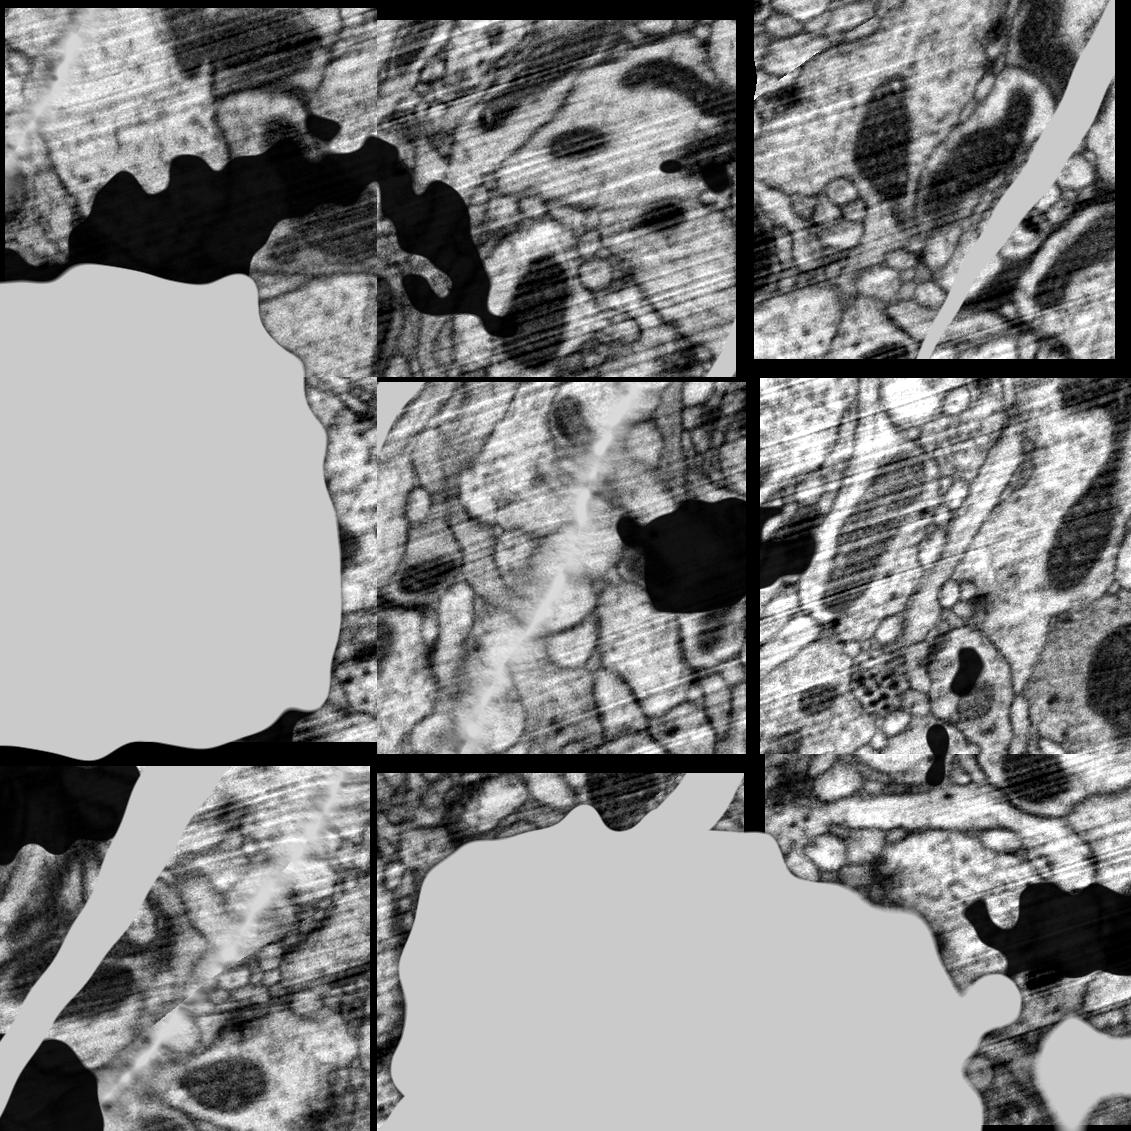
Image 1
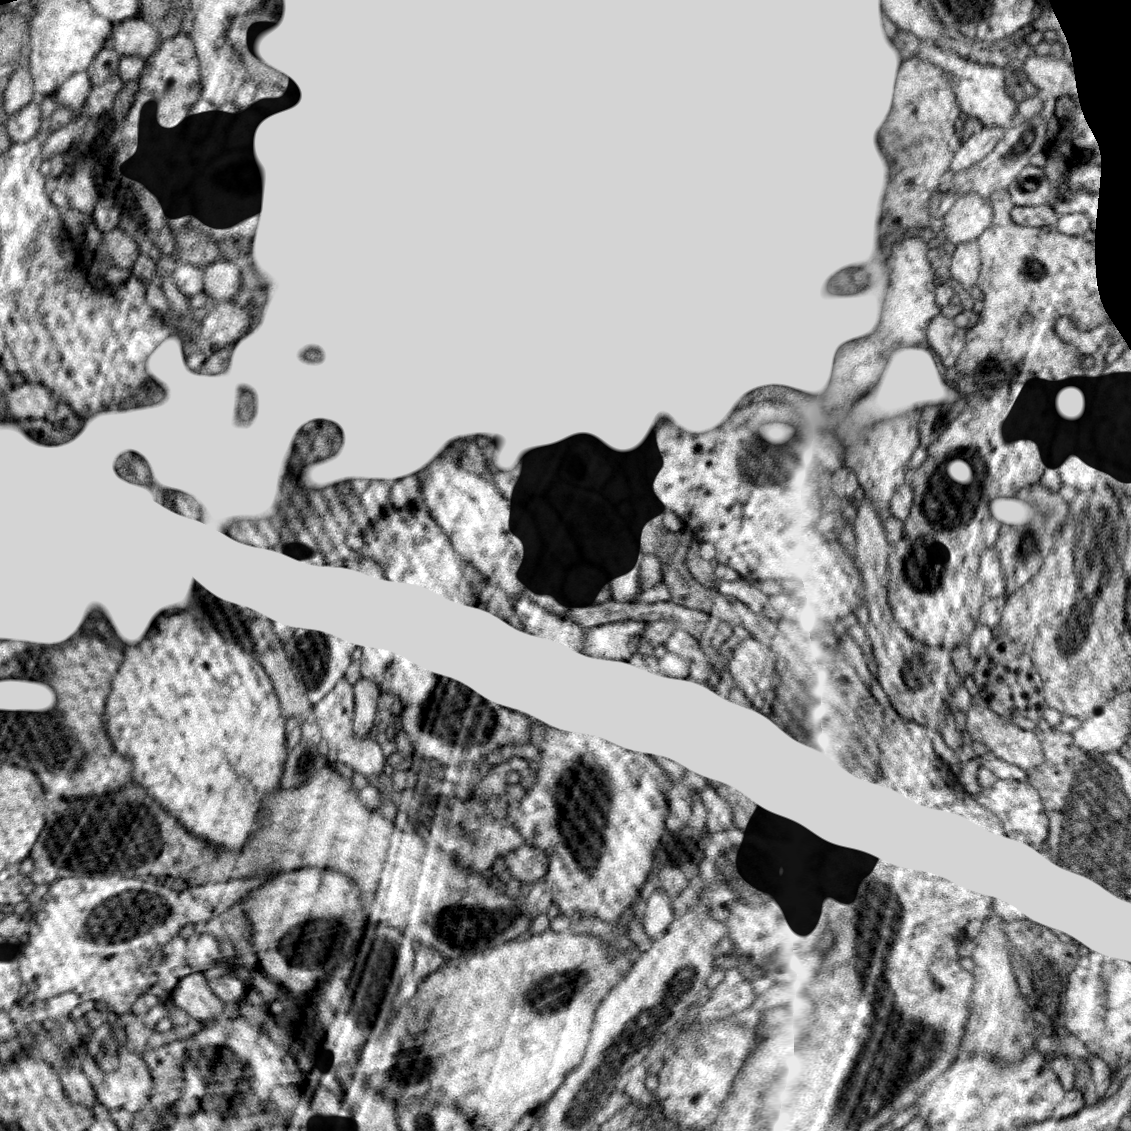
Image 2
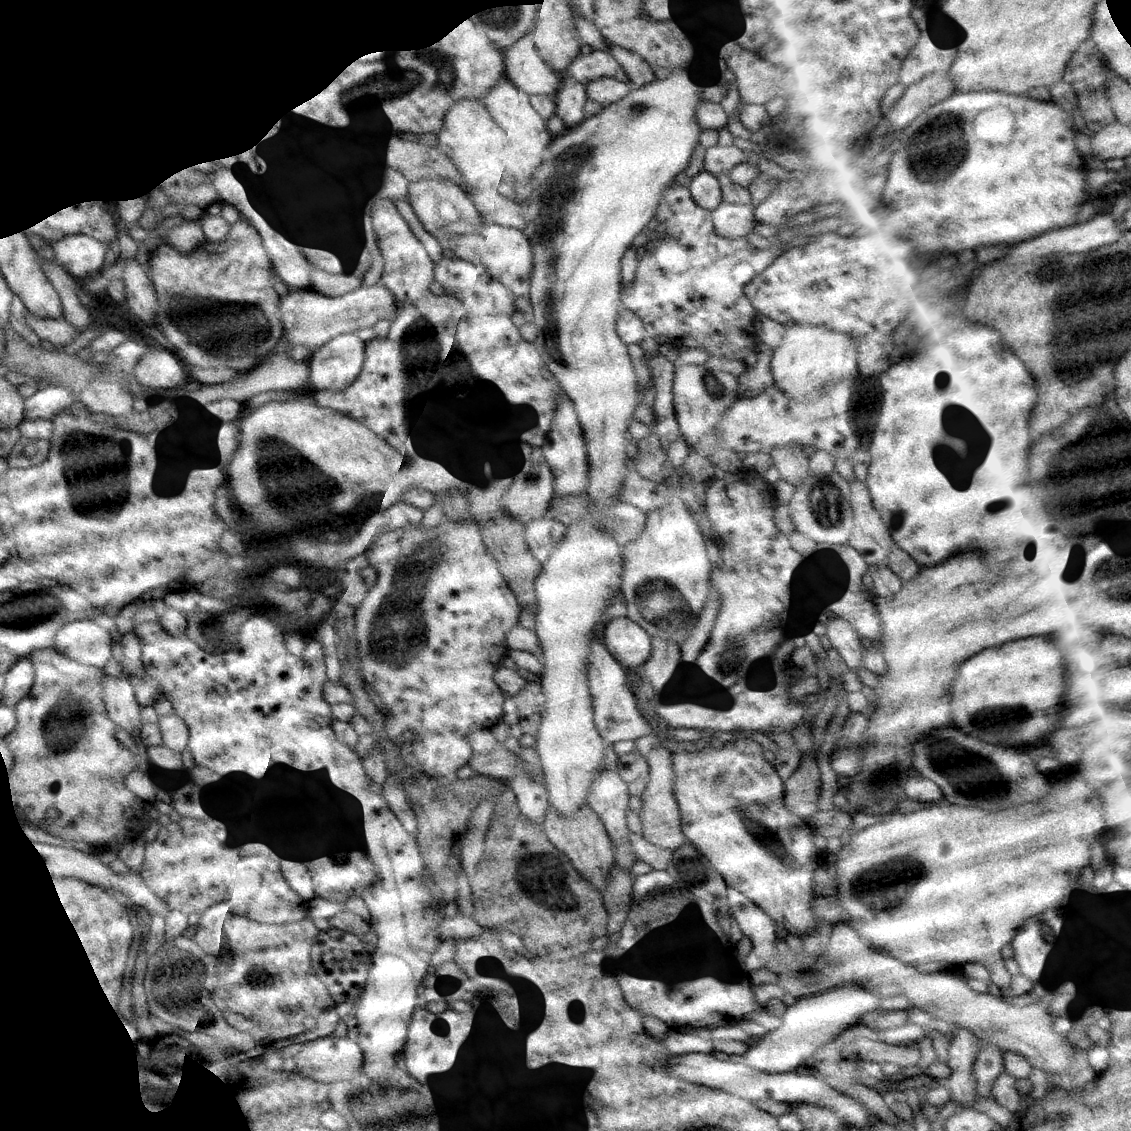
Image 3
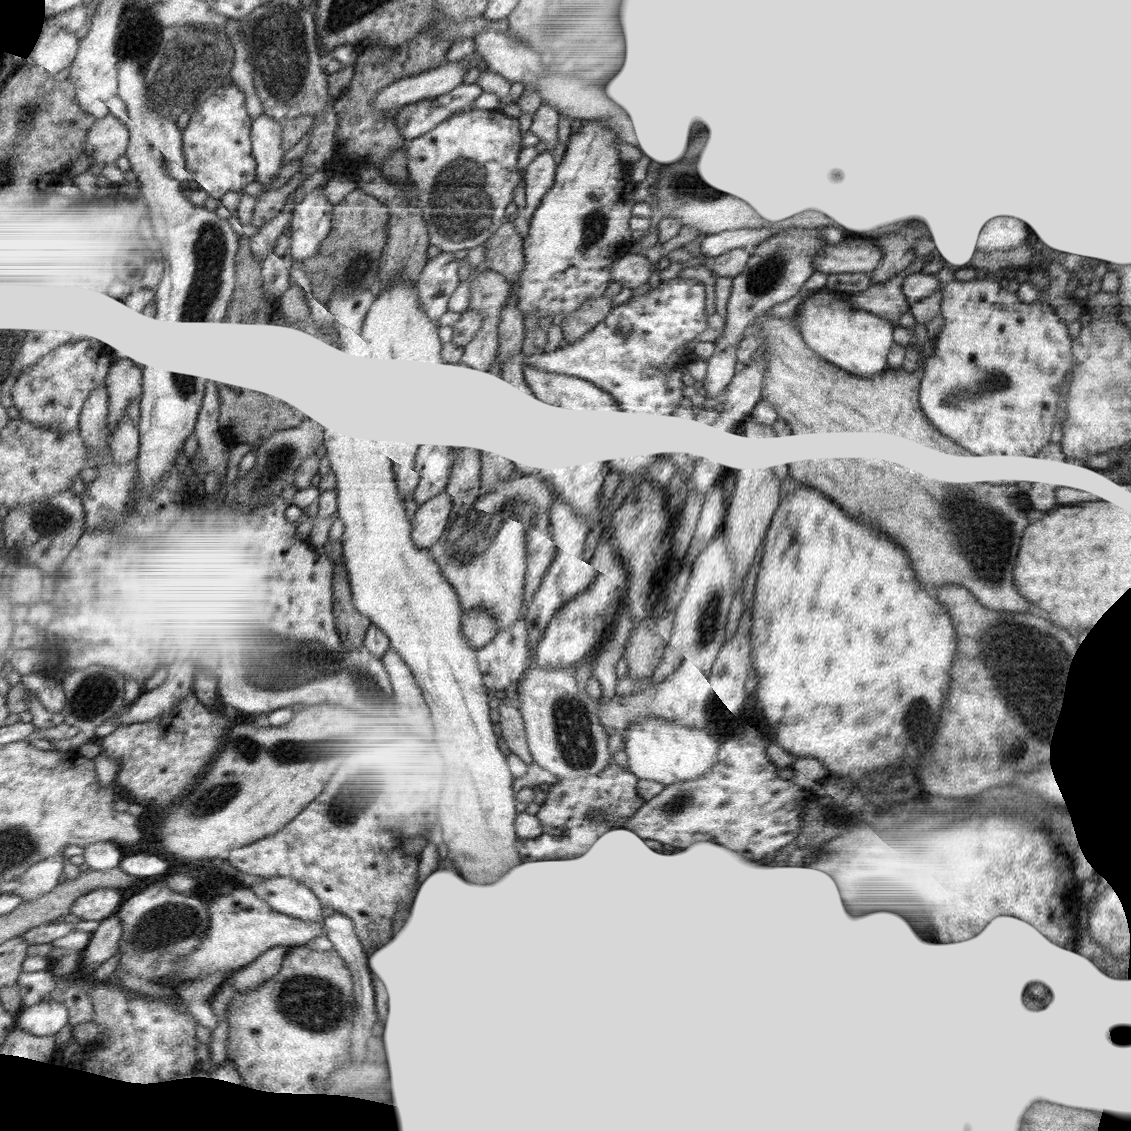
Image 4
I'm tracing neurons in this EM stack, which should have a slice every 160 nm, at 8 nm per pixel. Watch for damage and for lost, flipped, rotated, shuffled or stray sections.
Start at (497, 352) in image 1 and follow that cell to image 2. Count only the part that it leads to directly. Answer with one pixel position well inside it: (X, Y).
(597, 813)

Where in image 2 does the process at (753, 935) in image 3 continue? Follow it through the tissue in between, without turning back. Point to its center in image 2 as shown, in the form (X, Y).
(658, 913)

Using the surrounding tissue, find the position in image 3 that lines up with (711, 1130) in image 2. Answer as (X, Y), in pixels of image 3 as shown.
(866, 1107)

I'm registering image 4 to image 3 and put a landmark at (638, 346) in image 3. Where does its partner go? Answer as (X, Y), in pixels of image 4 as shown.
(523, 809)

